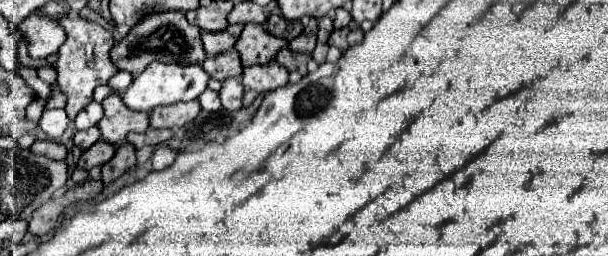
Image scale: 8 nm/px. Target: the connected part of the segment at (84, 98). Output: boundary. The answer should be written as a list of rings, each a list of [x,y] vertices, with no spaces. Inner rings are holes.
[[[61,17],[59,25],[65,29],[67,41],[61,47],[59,61],[55,65],[57,67],[57,83],[63,89],[63,93],[67,95],[65,111],[69,115],[69,119],[75,119],[75,115],[93,101],[93,89],[97,85],[105,85],[109,81],[109,77],[113,77],[117,73],[117,67],[109,59],[109,49],[115,45],[115,39],[99,23],[93,23],[93,21],[81,19],[81,17],[75,17],[75,19]]]

